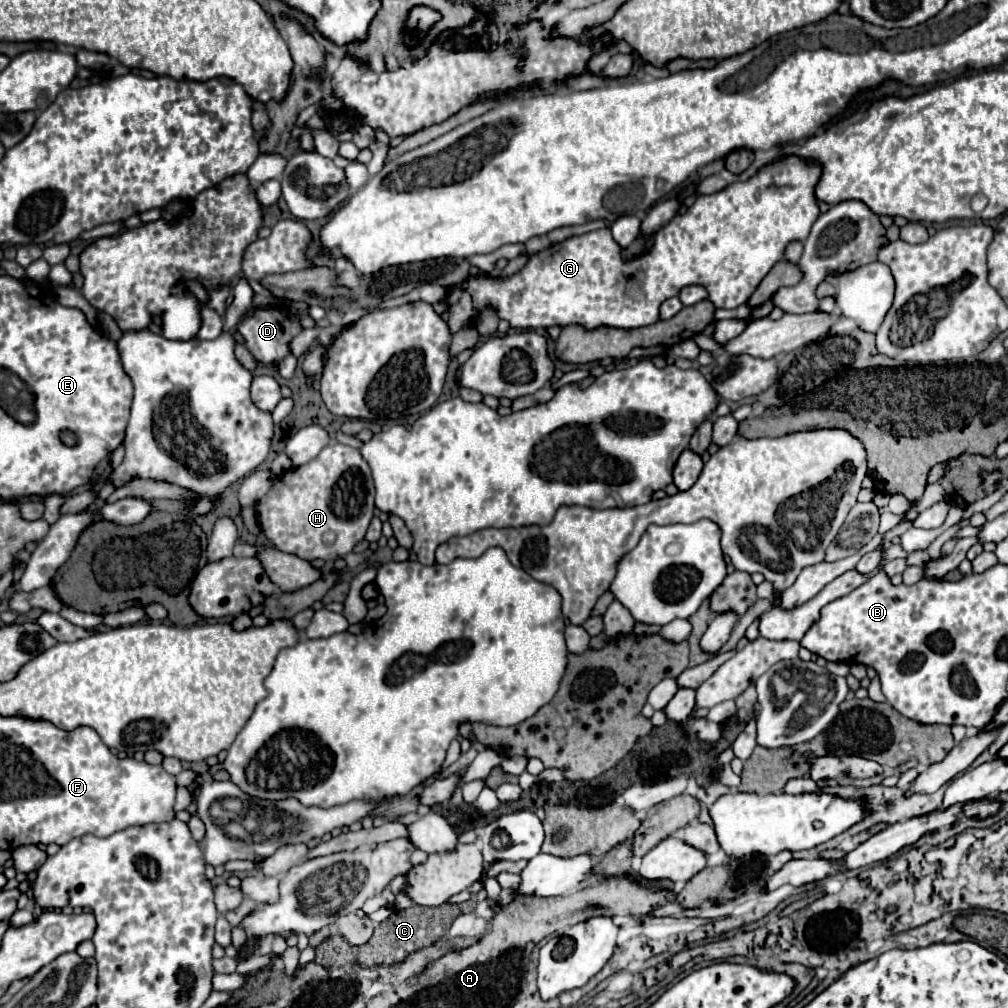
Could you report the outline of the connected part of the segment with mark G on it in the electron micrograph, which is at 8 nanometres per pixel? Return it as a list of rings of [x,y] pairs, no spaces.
[[[794,154],[782,156],[782,158],[778,158],[778,160],[774,160],[774,162],[766,164],[766,166],[762,166],[762,168],[760,168],[756,174],[752,174],[750,178],[736,180],[736,182],[728,184],[724,190],[720,190],[720,192],[716,192],[716,194],[698,196],[696,202],[694,202],[684,214],[676,214],[674,220],[670,220],[670,224],[666,224],[662,230],[658,230],[658,234],[656,234],[656,238],[654,238],[652,250],[650,250],[648,254],[640,256],[640,258],[634,258],[634,260],[630,260],[630,262],[624,262],[624,260],[620,258],[620,250],[622,250],[622,248],[614,242],[614,238],[612,238],[612,234],[610,234],[610,228],[602,228],[602,230],[594,230],[594,232],[588,232],[588,234],[582,234],[582,236],[574,236],[574,238],[570,238],[570,240],[564,240],[562,244],[552,244],[550,248],[546,248],[546,250],[534,254],[534,256],[530,258],[530,264],[526,264],[526,268],[522,268],[518,274],[514,274],[514,276],[510,276],[510,278],[470,276],[470,278],[464,280],[462,284],[450,288],[450,292],[448,292],[448,296],[446,296],[446,306],[448,306],[448,310],[446,310],[446,314],[442,314],[442,318],[448,322],[450,330],[456,332],[456,330],[460,330],[462,326],[470,324],[472,320],[476,322],[476,312],[480,312],[484,306],[494,306],[500,318],[506,318],[506,320],[510,322],[510,326],[522,328],[522,330],[526,330],[526,328],[550,328],[550,326],[556,326],[556,324],[560,324],[560,326],[582,324],[582,326],[586,326],[586,328],[598,328],[598,326],[602,326],[602,324],[614,326],[614,328],[640,328],[640,326],[658,322],[658,318],[660,318],[660,316],[658,316],[658,306],[660,306],[666,298],[678,296],[680,288],[690,286],[690,284],[704,284],[704,288],[706,288],[706,292],[708,292],[708,300],[710,300],[716,308],[736,308],[736,306],[742,306],[742,304],[748,302],[748,298],[752,296],[754,288],[762,282],[762,278],[770,272],[770,268],[772,268],[778,260],[782,260],[786,246],[788,246],[792,240],[806,240],[806,238],[808,238],[814,220],[820,216],[818,198],[816,198],[816,194],[814,194],[814,188],[816,188],[820,176],[822,176],[822,166],[820,166],[818,162],[806,160],[806,158],[800,158],[800,156],[794,156]]]

